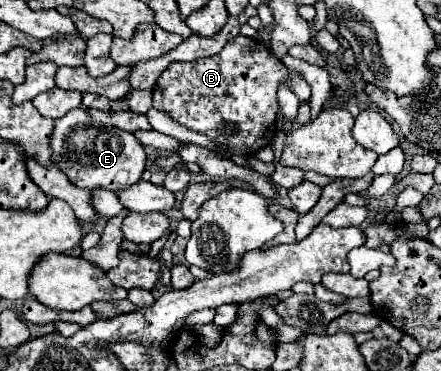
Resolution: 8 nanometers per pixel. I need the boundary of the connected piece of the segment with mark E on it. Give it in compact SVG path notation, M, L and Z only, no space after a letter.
M82 108L70 110L66 116L54 120L54 132L50 136L50 148L52 148L52 162L58 166L68 180L86 190L104 188L104 190L122 190L126 186L132 186L140 180L144 166L146 166L146 154L142 144L126 130L118 130L116 126L102 126L90 120L90 114Z

